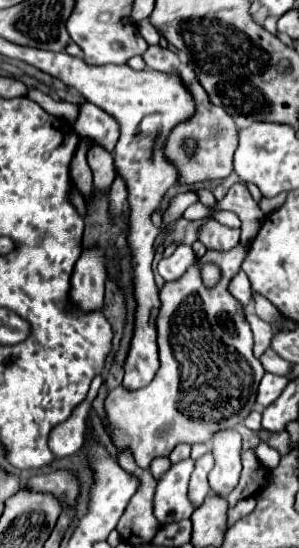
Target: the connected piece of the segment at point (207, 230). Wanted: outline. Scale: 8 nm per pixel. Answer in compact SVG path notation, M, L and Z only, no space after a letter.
M209 219L209 223L205 223L205 225L201 227L199 241L201 241L207 249L219 249L219 251L227 251L227 249L239 245L239 239L225 239L223 227L225 227L225 225L221 225L219 221Z

